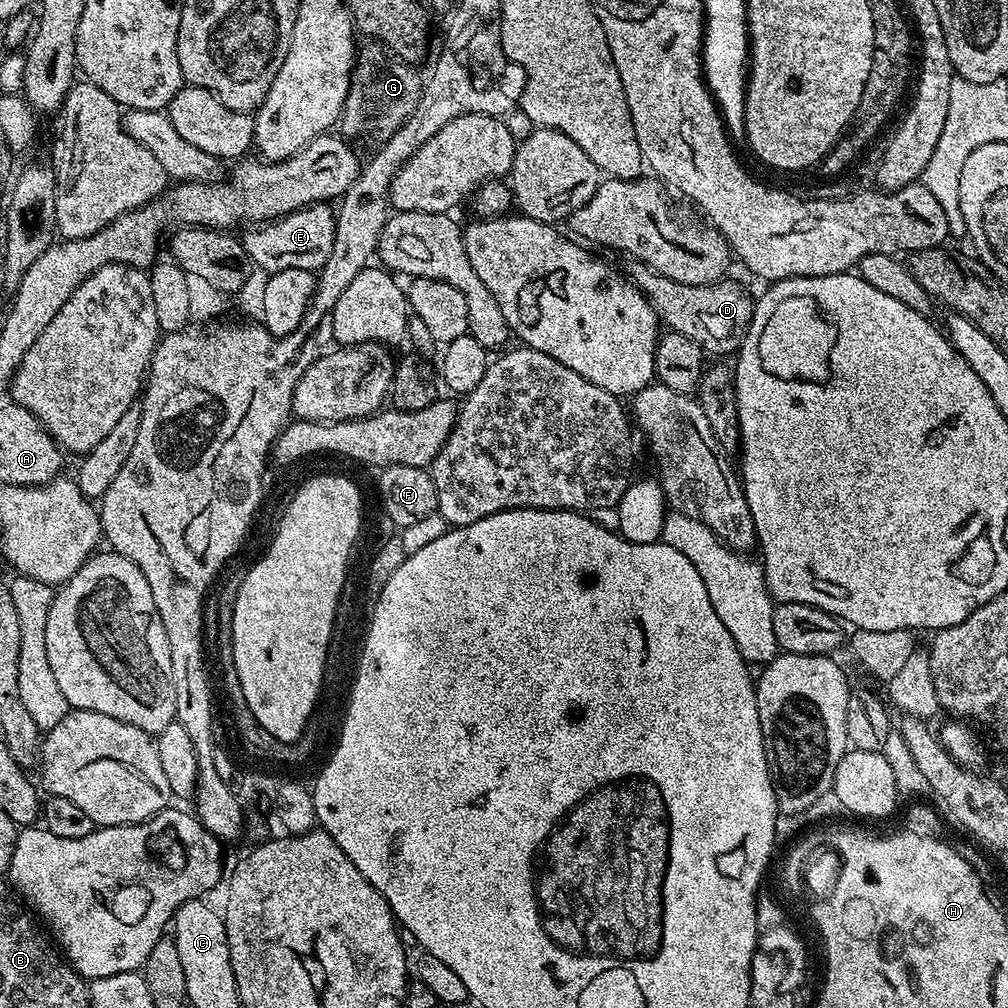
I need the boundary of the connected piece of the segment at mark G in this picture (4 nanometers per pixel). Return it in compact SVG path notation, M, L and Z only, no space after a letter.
M368 42L359 49L356 67L352 70L350 90L344 108L340 111L338 128L345 137L369 136L375 142L389 140L414 114L422 87L422 76L413 65L392 55L383 44Z

